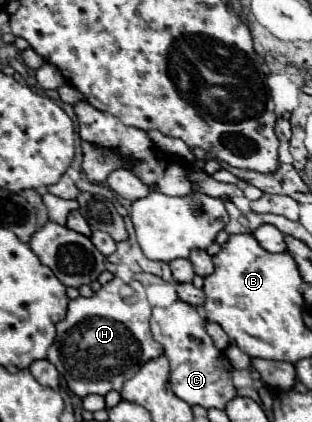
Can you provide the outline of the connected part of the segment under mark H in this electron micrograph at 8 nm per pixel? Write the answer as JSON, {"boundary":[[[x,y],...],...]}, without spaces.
{"boundary":[[[114,278],[108,284],[104,284],[92,298],[80,296],[70,302],[66,318],[62,322],[58,322],[56,342],[48,350],[48,360],[66,378],[68,388],[76,396],[82,396],[82,398],[88,394],[104,396],[110,390],[122,390],[124,382],[130,380],[142,368],[144,362],[164,354],[162,344],[158,344],[152,338],[150,316],[152,316],[152,306],[146,298],[146,288],[138,280],[132,280],[130,284],[126,284],[120,278]]]}

